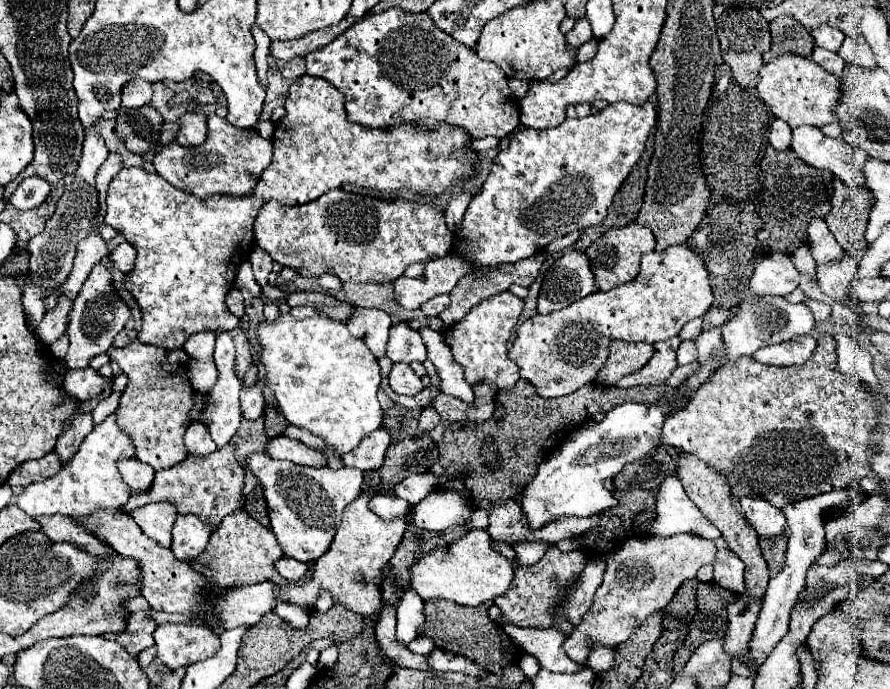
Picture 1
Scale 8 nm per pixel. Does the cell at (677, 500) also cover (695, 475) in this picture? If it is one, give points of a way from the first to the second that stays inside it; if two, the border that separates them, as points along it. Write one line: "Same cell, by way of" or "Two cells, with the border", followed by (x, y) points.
Two cells, with the border (677, 475), (688, 498), (700, 508), (706, 515), (706, 518), (709, 518), (714, 523), (714, 526), (720, 530), (721, 535)

